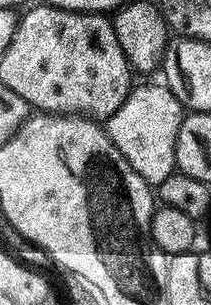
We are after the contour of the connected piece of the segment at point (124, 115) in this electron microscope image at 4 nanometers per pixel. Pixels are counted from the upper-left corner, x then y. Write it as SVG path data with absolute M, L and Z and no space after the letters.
M164 84L134 86L127 100L105 121L112 143L124 159L151 187L176 172L175 139L185 116L185 108Z

